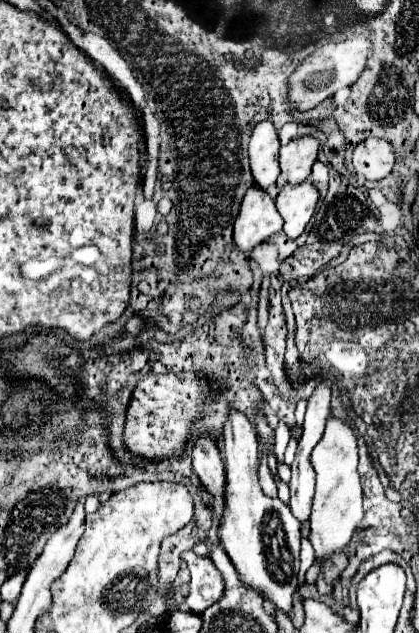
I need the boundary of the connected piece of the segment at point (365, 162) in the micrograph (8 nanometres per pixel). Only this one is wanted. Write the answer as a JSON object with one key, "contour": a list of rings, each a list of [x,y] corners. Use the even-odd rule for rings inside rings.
{"contour":[[[369,137],[367,141],[361,141],[353,151],[353,167],[355,173],[369,179],[369,181],[381,181],[385,179],[395,165],[395,151],[389,141]]]}

